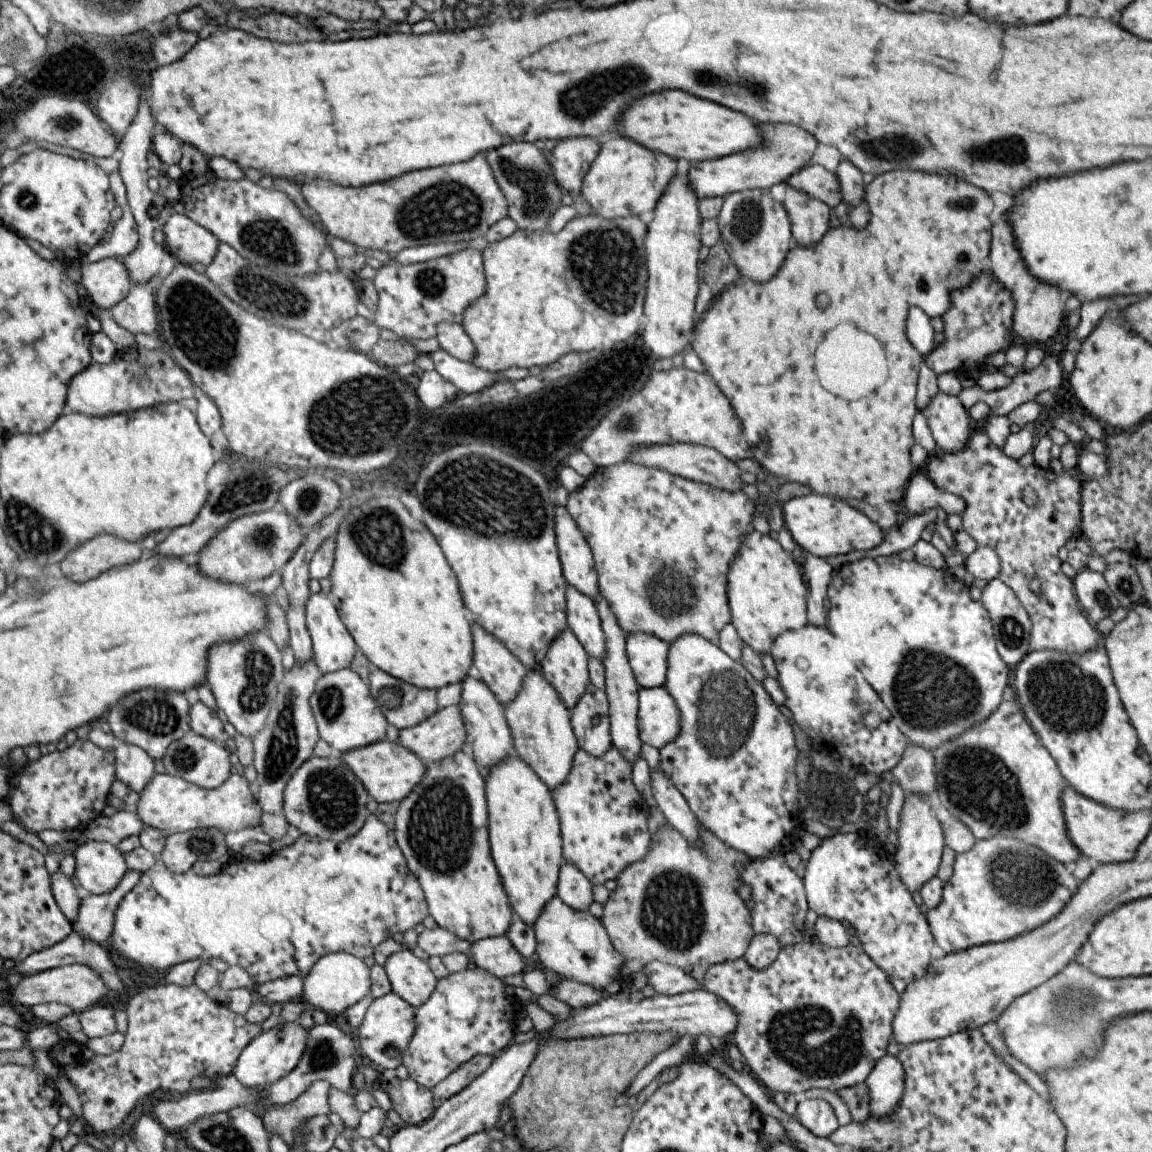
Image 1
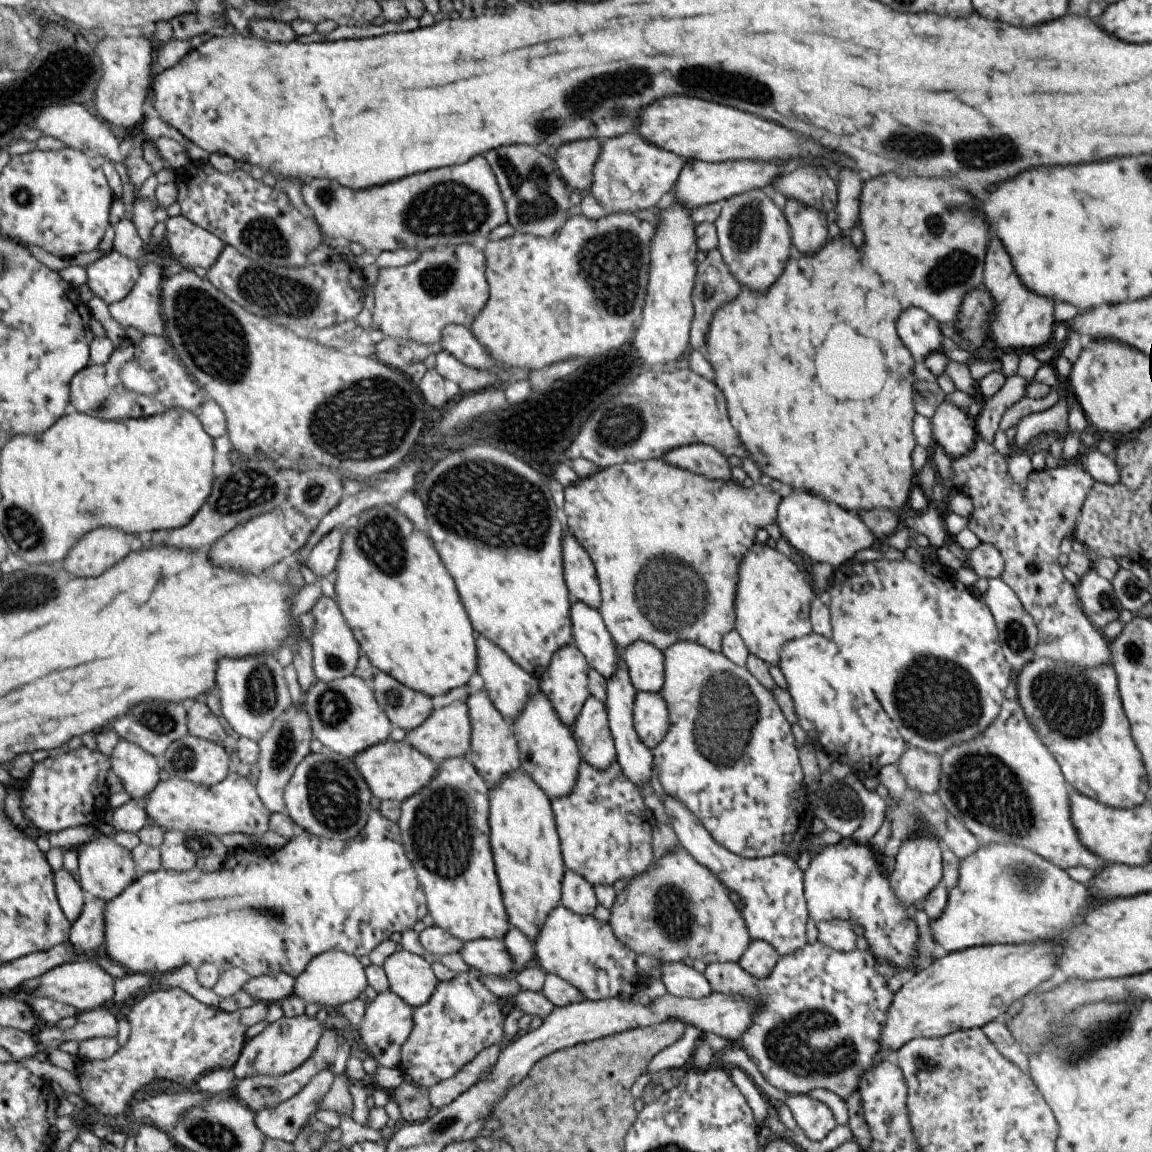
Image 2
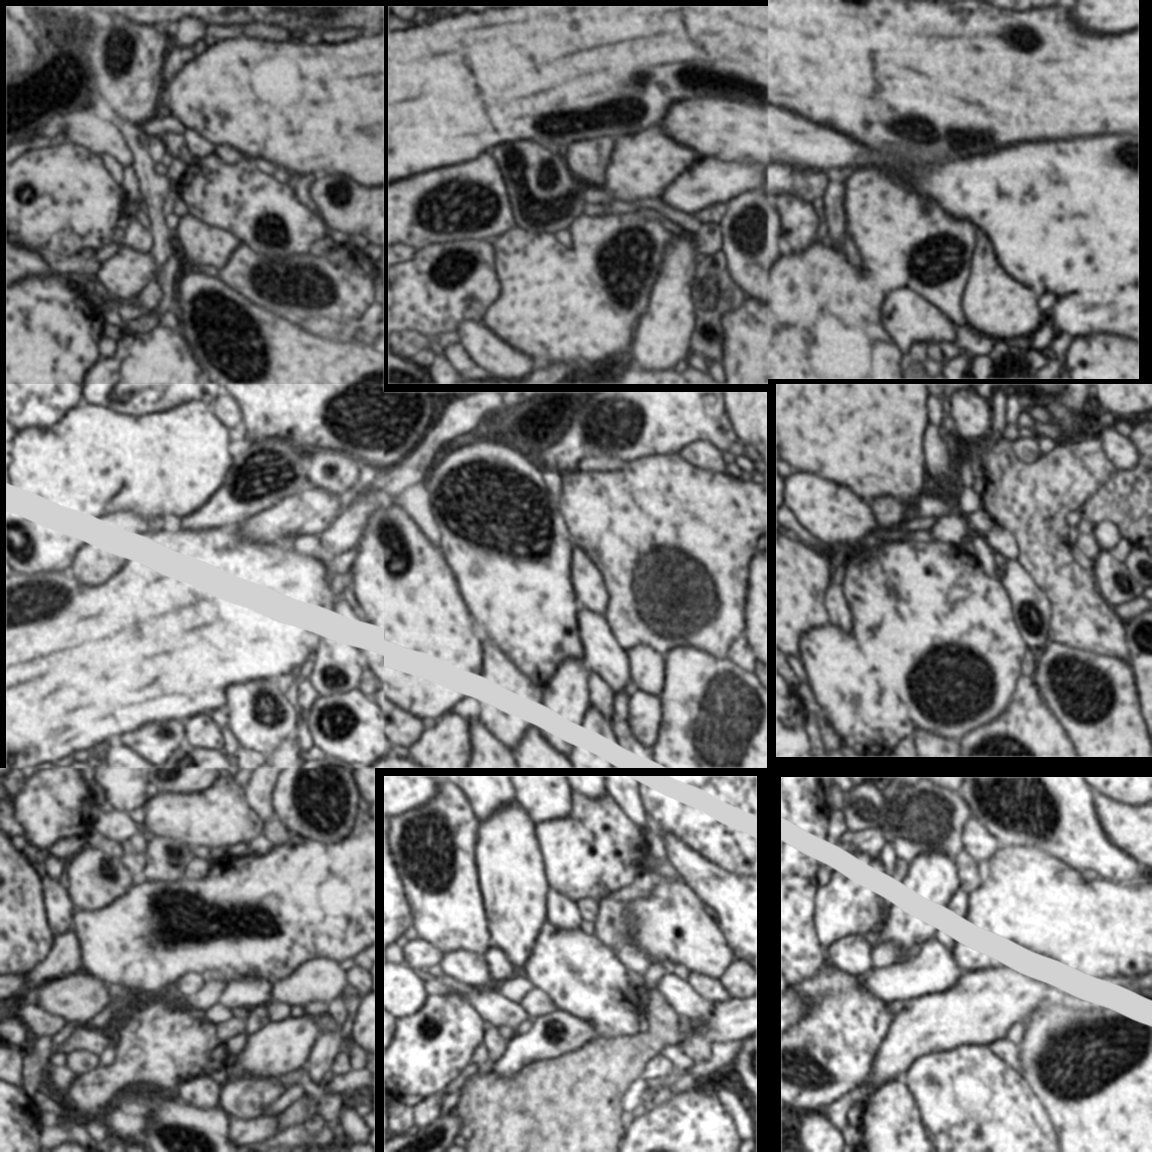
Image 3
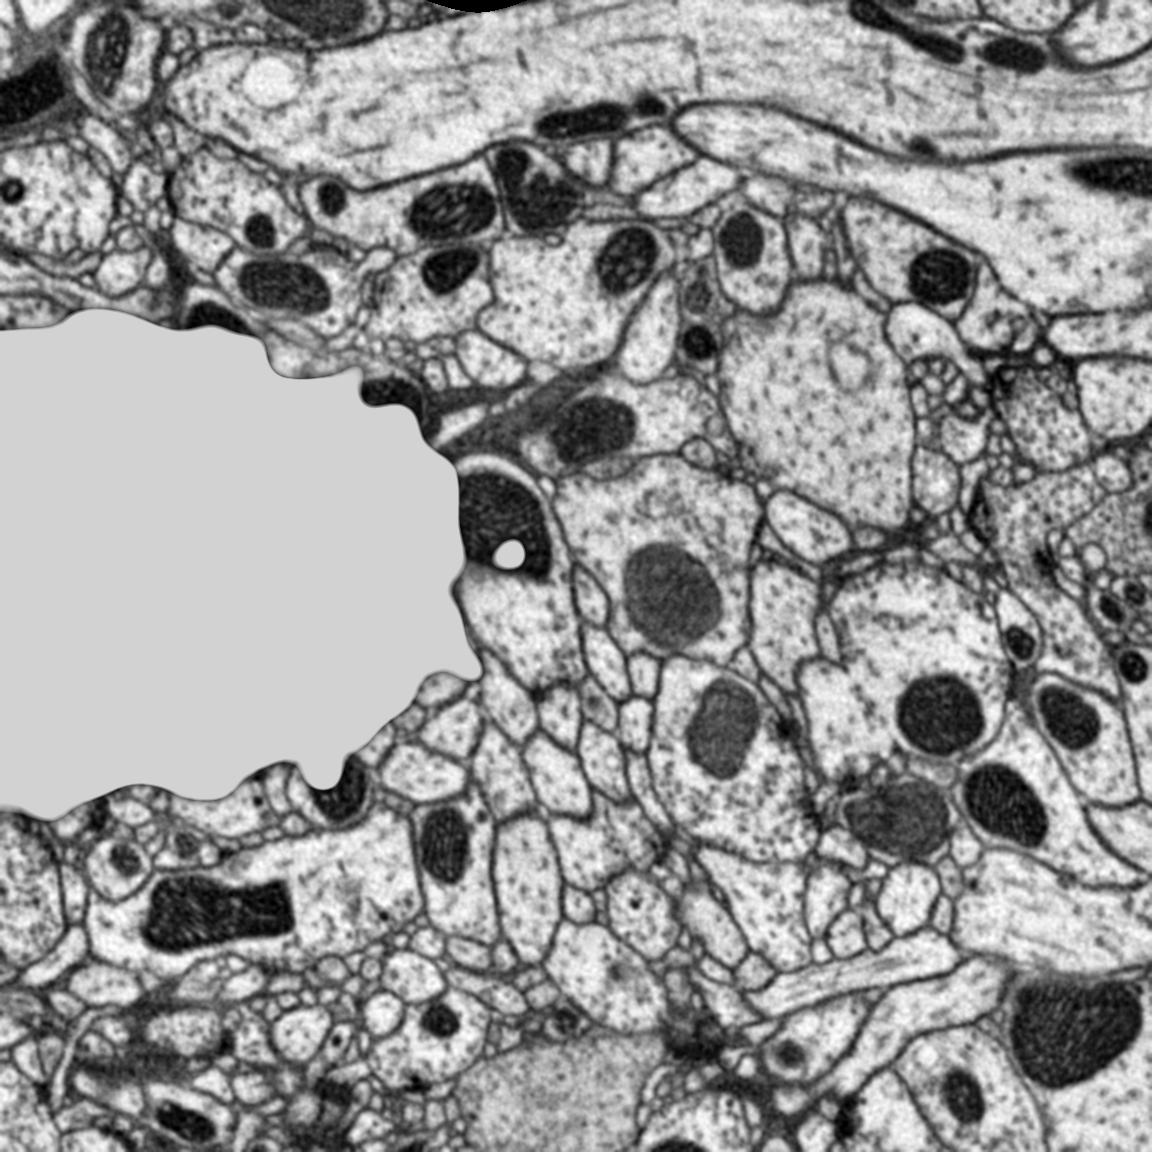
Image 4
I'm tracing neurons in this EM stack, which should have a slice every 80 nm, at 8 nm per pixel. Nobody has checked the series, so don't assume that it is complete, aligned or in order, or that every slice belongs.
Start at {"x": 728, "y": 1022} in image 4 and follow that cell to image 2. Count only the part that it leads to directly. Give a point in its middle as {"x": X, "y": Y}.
{"x": 679, "y": 980}

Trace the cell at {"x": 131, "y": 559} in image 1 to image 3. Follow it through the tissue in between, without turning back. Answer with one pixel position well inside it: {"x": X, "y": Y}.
{"x": 102, "y": 557}

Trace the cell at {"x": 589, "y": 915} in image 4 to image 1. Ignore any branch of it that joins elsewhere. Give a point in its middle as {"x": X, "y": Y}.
{"x": 572, "y": 888}

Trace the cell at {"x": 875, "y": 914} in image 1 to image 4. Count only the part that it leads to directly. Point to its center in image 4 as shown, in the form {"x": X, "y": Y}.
{"x": 826, "y": 887}

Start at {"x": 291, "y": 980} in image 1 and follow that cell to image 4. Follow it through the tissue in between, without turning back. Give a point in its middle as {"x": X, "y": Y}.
{"x": 253, "y": 982}

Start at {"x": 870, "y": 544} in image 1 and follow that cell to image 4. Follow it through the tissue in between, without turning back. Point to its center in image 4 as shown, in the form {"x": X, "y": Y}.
{"x": 817, "y": 536}

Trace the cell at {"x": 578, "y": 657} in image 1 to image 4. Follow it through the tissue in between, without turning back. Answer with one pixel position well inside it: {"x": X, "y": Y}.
{"x": 560, "y": 717}

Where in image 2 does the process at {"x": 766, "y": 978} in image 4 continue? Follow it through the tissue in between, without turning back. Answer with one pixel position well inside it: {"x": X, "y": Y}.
{"x": 759, "y": 959}

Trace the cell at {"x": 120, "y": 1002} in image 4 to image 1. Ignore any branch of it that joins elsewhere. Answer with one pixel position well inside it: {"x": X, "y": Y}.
{"x": 78, "y": 987}

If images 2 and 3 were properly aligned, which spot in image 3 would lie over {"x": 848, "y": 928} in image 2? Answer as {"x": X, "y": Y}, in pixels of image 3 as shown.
{"x": 857, "y": 945}

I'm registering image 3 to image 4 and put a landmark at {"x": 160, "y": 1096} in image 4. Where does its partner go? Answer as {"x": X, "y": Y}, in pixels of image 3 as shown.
{"x": 145, "y": 1108}

